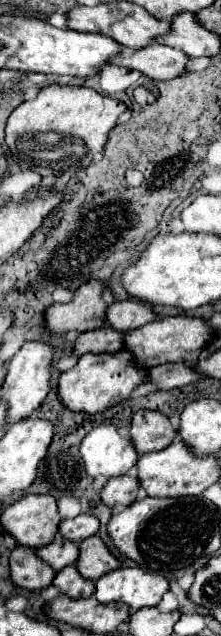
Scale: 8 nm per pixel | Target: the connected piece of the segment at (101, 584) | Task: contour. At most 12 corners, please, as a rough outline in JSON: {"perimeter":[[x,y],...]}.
{"perimeter":[[121,567],[95,583],[99,603],[155,607],[169,581]]}

